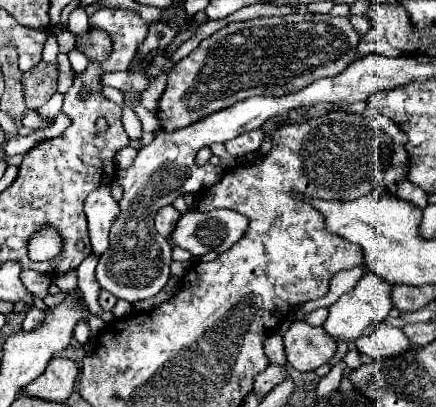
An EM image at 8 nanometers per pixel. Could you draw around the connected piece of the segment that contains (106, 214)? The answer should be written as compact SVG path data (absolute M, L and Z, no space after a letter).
M102 185L92 191L84 201L84 211L88 217L93 254L102 255L109 247L110 227L120 215L118 203L110 195L110 185Z

